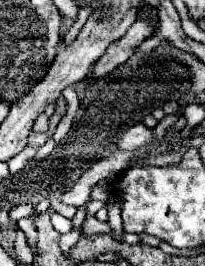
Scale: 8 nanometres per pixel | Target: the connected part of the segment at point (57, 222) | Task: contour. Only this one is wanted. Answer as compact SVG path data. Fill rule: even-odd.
M54 212L51 215L51 223L53 227L61 234L66 234L72 230L72 221L64 216Z

